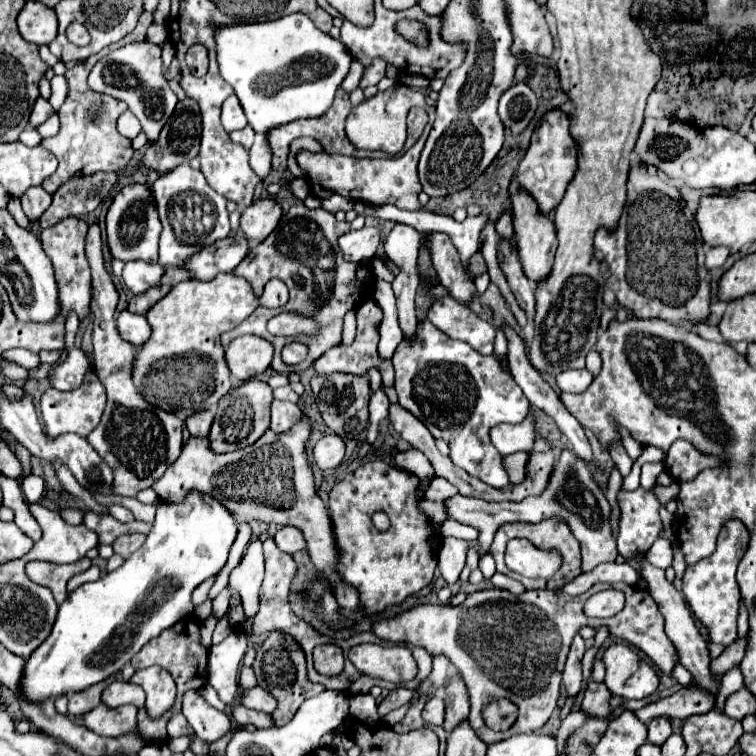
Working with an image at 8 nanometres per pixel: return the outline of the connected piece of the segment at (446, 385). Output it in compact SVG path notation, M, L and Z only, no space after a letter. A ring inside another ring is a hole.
M422 321L418 325L416 341L404 339L392 357L392 365L396 371L394 389L400 399L398 403L410 413L414 413L434 437L440 437L450 445L452 463L456 467L462 467L466 473L482 479L490 487L496 487L496 489L506 487L508 475L502 467L502 455L488 441L488 431L498 423L522 423L528 417L530 403L528 399L524 399L524 393L520 391L512 375L502 369L498 359L494 355L480 355L470 345L452 341L440 329L434 329L430 321Z

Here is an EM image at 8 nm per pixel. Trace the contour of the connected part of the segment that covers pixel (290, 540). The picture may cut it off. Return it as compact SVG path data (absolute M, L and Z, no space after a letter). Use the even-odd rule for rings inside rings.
M282 527L276 537L274 537L276 545L280 551L284 553L296 553L296 551L302 551L306 547L306 541L302 537L302 533L296 529L296 527Z

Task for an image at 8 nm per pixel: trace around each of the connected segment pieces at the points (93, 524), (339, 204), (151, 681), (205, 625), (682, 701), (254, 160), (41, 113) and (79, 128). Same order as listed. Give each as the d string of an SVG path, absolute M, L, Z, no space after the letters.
M86 511L86 513L84 513L84 521L82 521L82 523L84 523L88 529L96 531L100 545L112 545L118 535L128 535L128 533L138 531L136 521L120 523L120 521L114 519L112 515L96 515L96 513L92 513L92 511Z
M330 195L330 197L326 197L326 199L322 199L322 207L326 209L326 211L330 211L330 213L336 213L336 211L350 211L352 209L352 201L350 199L346 199L346 197L342 197L342 195Z
M148 667L136 671L130 683L140 685L146 693L146 709L150 717L158 717L168 711L176 699L176 683L162 667Z
M212 616L208 617L202 622L200 633L203 646L210 647L212 645L211 639L216 623L216 619Z
M692 683L686 689L676 691L670 697L658 699L642 709L636 709L634 715L642 721L646 726L654 717L678 717L678 719L688 719L692 715L700 715L700 713L708 713L714 707L714 699L712 695L708 695L706 691L696 689Z
M256 135L254 139L254 145L250 149L250 167L254 169L254 173L258 173L260 179L266 179L272 171L272 151L268 147L268 141L266 137L262 135Z
M38 97L36 105L34 105L34 109L32 109L32 115L30 115L30 125L32 125L32 127L38 127L38 125L44 123L52 113L54 113L52 105L50 105L44 97Z
M102 53L92 55L64 73L64 77L68 81L68 97L66 97L64 105L58 109L60 131L58 131L58 135L42 141L42 147L52 151L60 161L56 173L42 185L48 193L54 193L62 183L66 183L68 179L78 177L78 175L92 175L96 171L120 171L128 165L130 157L134 155L130 139L122 137L116 131L116 119L128 109L128 105L120 99L92 91L86 83L86 77L88 77L92 65L100 57L102 57Z

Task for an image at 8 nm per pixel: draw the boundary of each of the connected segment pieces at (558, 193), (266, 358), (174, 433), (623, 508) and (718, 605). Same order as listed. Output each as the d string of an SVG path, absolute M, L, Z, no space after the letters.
M552 109L540 119L540 123L532 135L530 149L526 151L524 159L520 161L520 167L518 167L512 183L516 187L524 189L526 193L530 193L534 197L534 201L538 203L540 213L548 215L564 197L566 185L570 183L574 171L576 171L576 143L568 135L568 115L558 109Z
M258 335L236 337L226 347L226 361L236 381L248 381L262 375L272 361L272 343Z
M90 225L86 237L86 257L92 267L92 315L94 315L94 329L92 329L92 343L94 343L94 369L106 387L108 405L98 423L98 427L88 435L88 443L100 451L100 455L108 461L114 469L114 489L118 495L136 497L142 489L152 487L160 475L164 475L166 467L170 467L182 447L182 429L184 421L178 419L174 413L166 413L162 409L152 407L142 399L138 389L132 381L132 361L134 361L134 347L120 339L116 331L114 311L118 305L118 291L104 269L102 259L102 239L100 227Z
M634 489L618 493L620 505L620 533L618 533L618 553L626 559L632 559L638 551L648 551L656 541L660 523L660 501L652 489Z
M732 519L730 523L724 523L724 527L720 529L716 551L708 559L702 559L700 563L696 563L696 565L692 565L684 571L684 577L682 577L684 599L690 607L690 611L694 613L694 617L700 619L708 627L712 643L730 645L730 643L736 641L736 619L738 619L738 607L740 607L740 589L738 589L738 583L736 583L736 567L738 567L740 559L744 557L744 551L748 549L748 539L750 539L748 529L738 519Z

